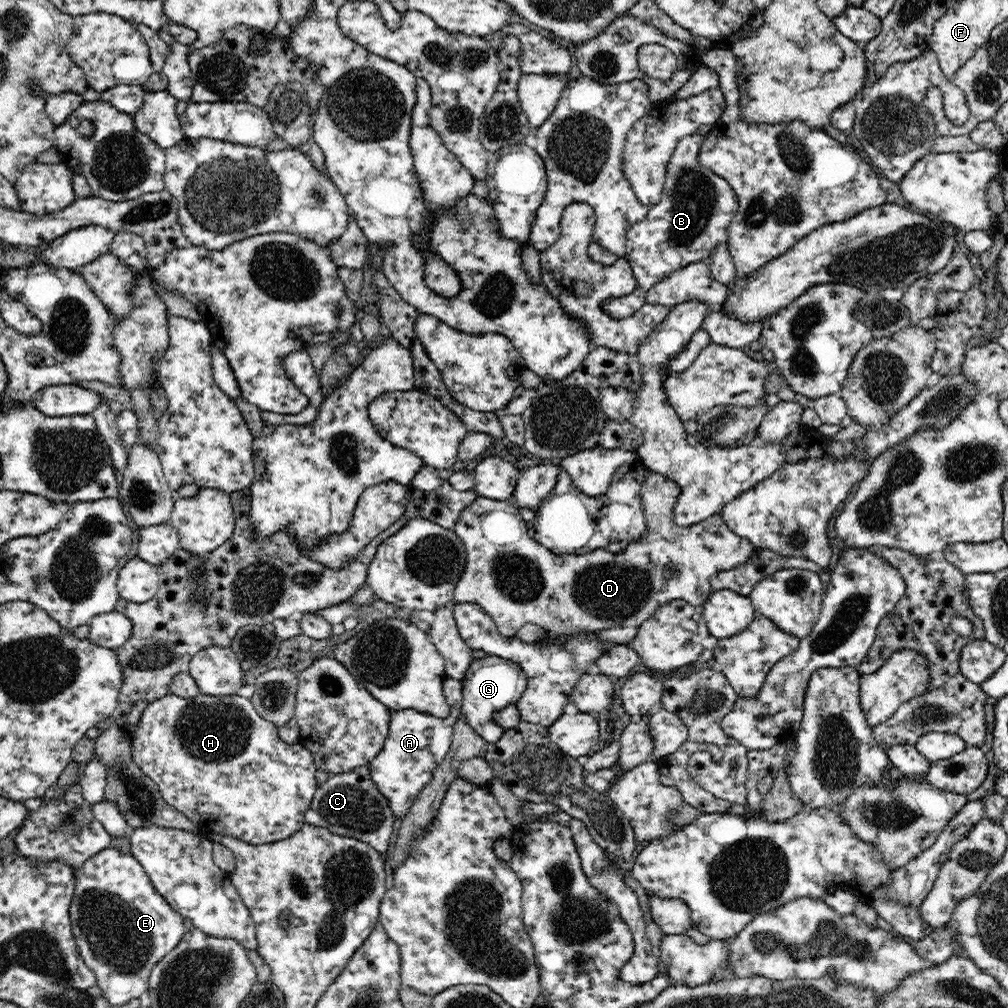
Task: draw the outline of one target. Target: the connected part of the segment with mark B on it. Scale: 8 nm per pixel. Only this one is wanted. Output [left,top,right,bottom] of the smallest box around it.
[605,132,739,318]

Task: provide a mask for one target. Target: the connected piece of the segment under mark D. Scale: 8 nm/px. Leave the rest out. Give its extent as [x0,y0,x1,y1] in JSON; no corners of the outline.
[428,470,755,680]

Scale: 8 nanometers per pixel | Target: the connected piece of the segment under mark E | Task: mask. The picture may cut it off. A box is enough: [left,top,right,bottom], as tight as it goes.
[69,843,188,1007]

